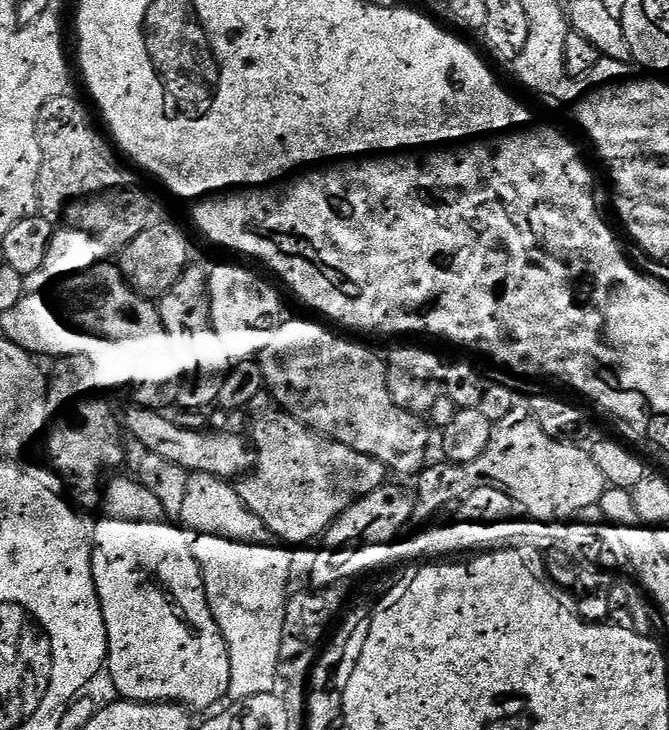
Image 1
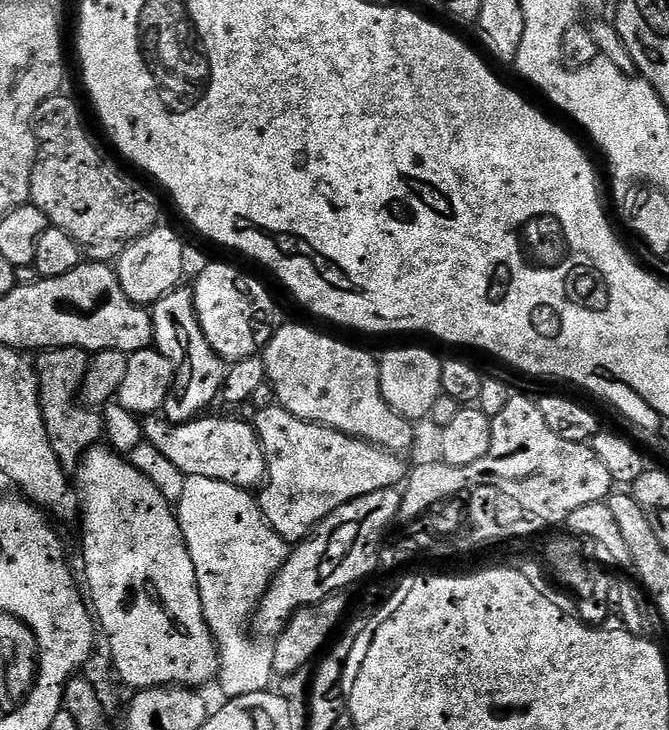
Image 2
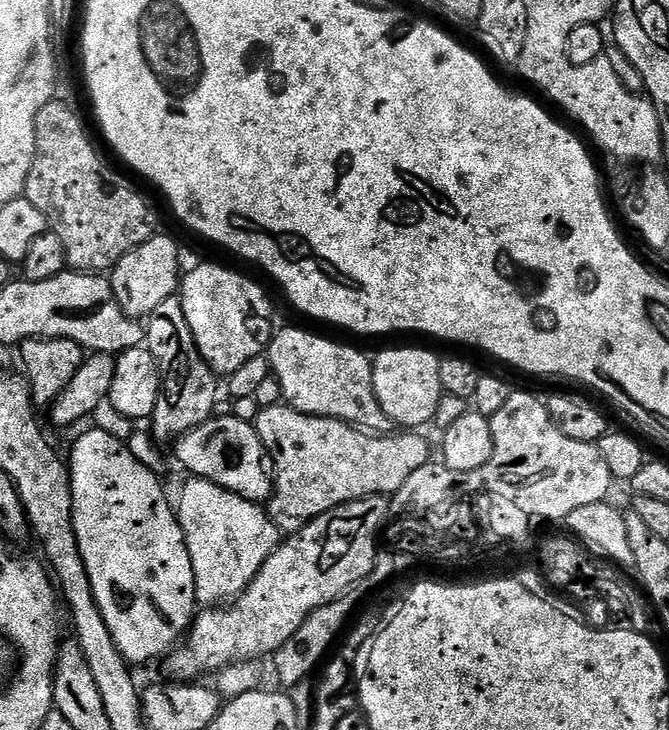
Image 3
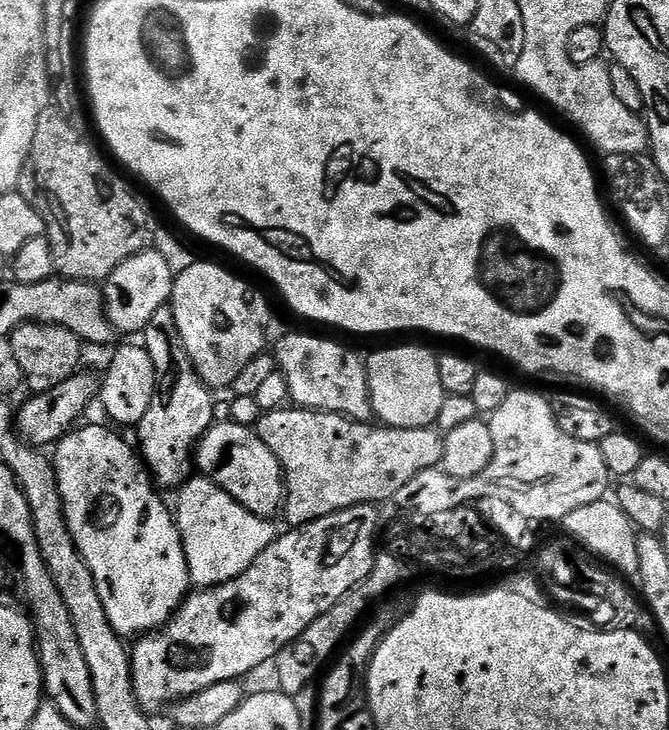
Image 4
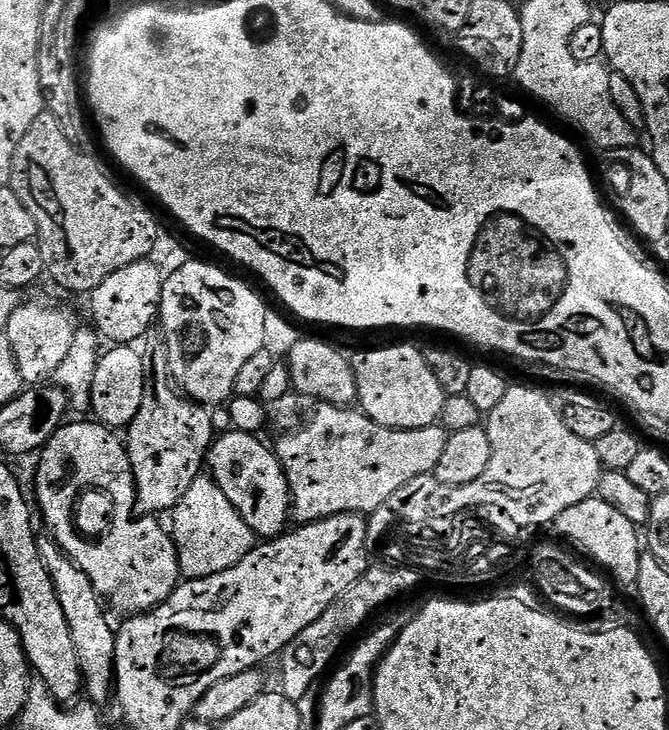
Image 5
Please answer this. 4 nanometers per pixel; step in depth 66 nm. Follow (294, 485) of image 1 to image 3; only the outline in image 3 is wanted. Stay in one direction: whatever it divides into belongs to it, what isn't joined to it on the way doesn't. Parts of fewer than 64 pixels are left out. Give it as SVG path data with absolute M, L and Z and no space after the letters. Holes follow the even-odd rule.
M283 402L259 409L254 423L256 432L270 454L274 469L272 499L267 501L266 511L284 534L300 531L305 522L318 518L346 502L354 502L367 496L390 498L400 489L402 482L406 482L406 478L410 478L410 474L418 470L418 466L426 466L430 462L427 442L412 430L401 431L401 436L369 434L365 429L355 428L354 425L341 420L299 412Z

